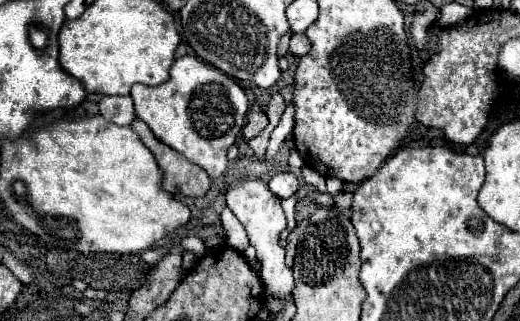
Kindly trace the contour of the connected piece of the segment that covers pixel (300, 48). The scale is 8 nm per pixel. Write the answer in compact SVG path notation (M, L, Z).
M292 34L288 52L290 52L292 56L296 56L296 58L308 54L308 52L310 52L310 42L308 42L308 38L306 38L304 34Z

